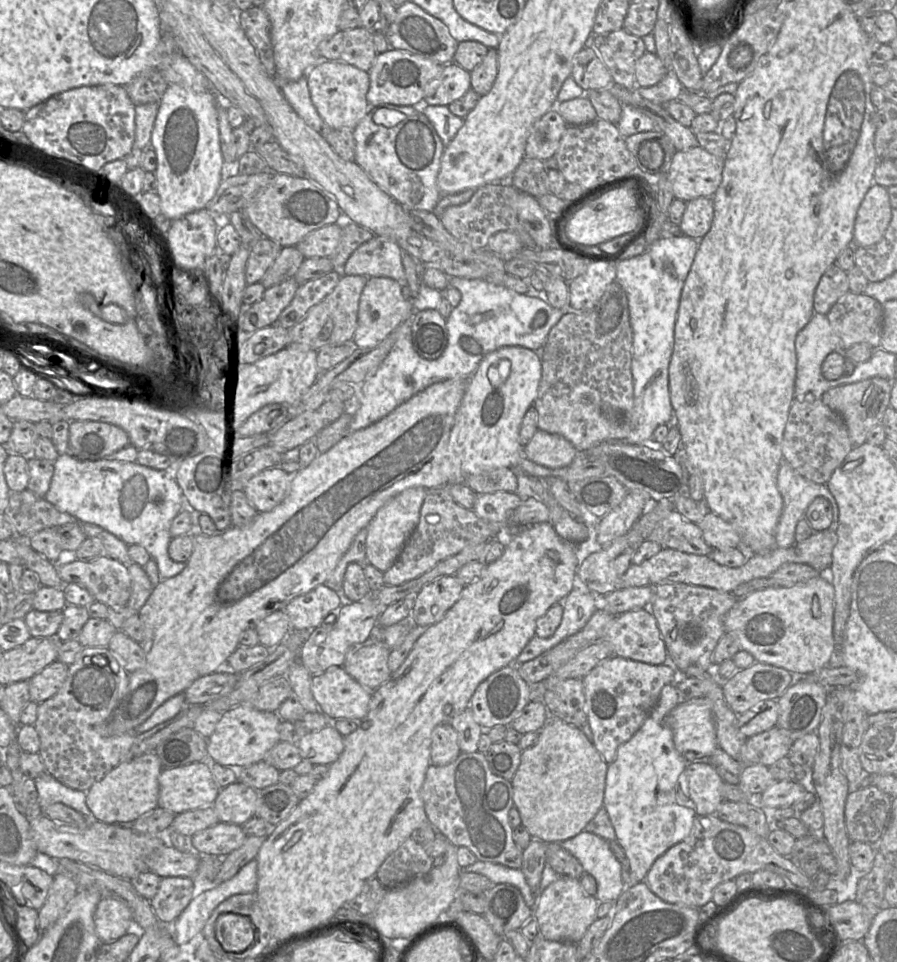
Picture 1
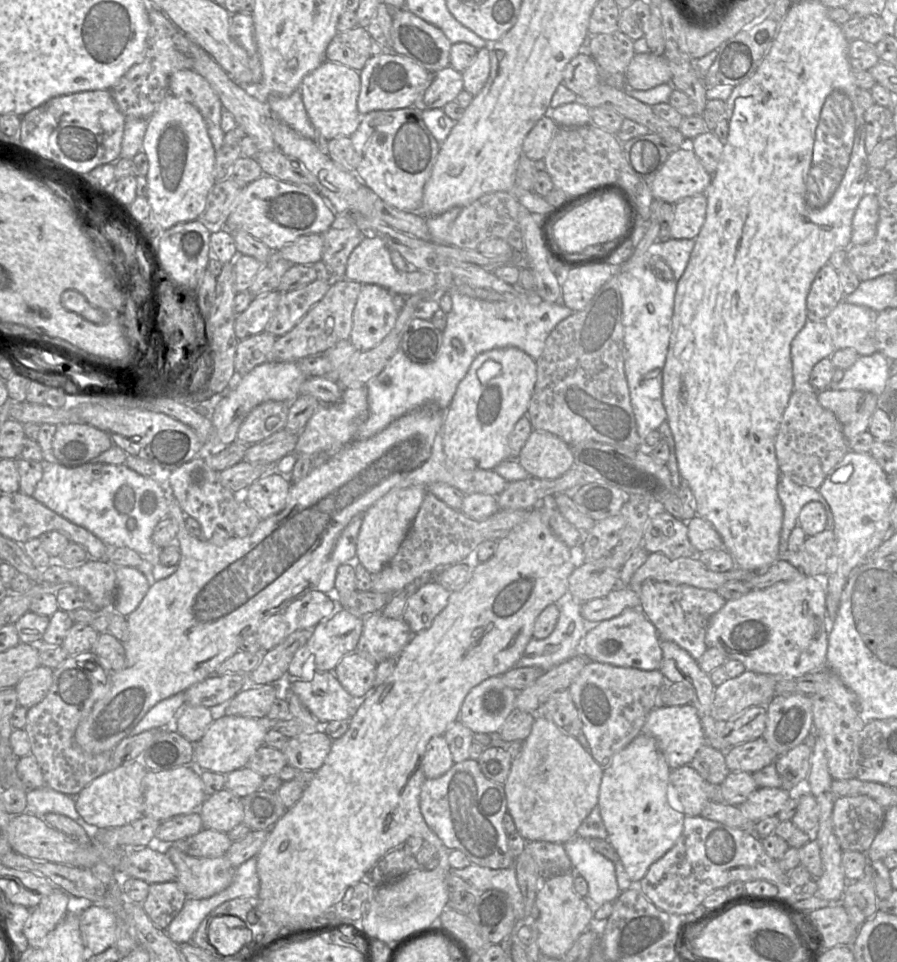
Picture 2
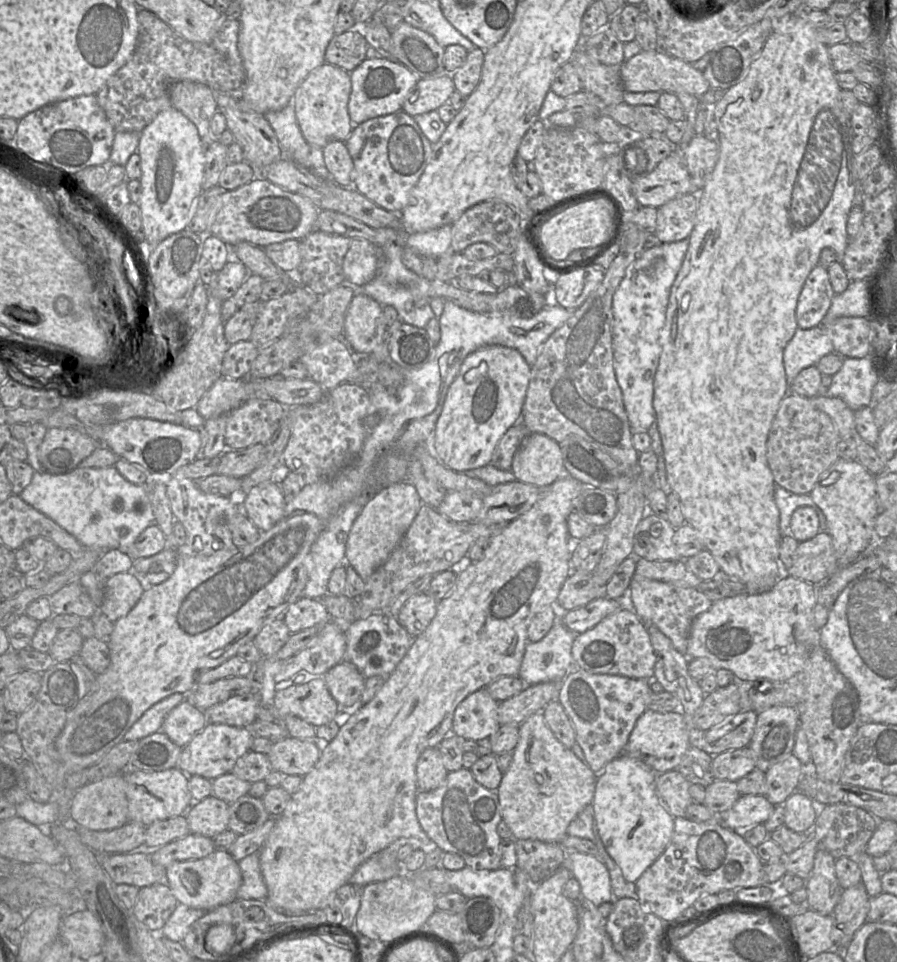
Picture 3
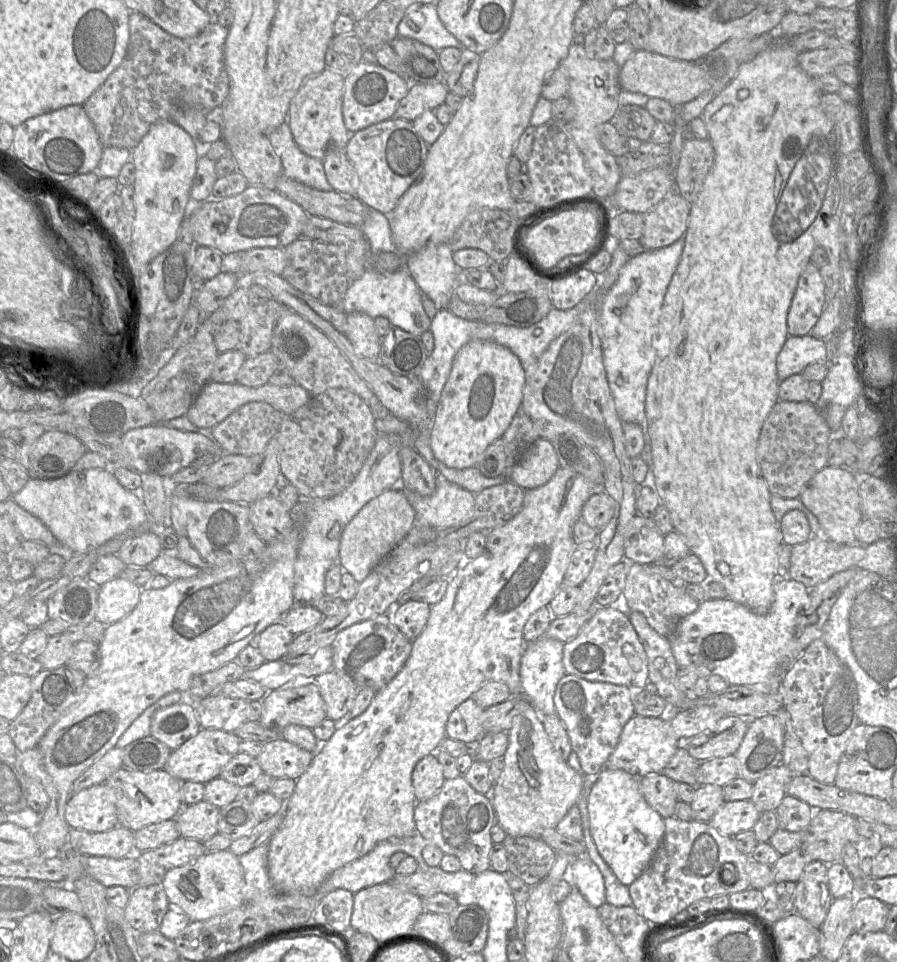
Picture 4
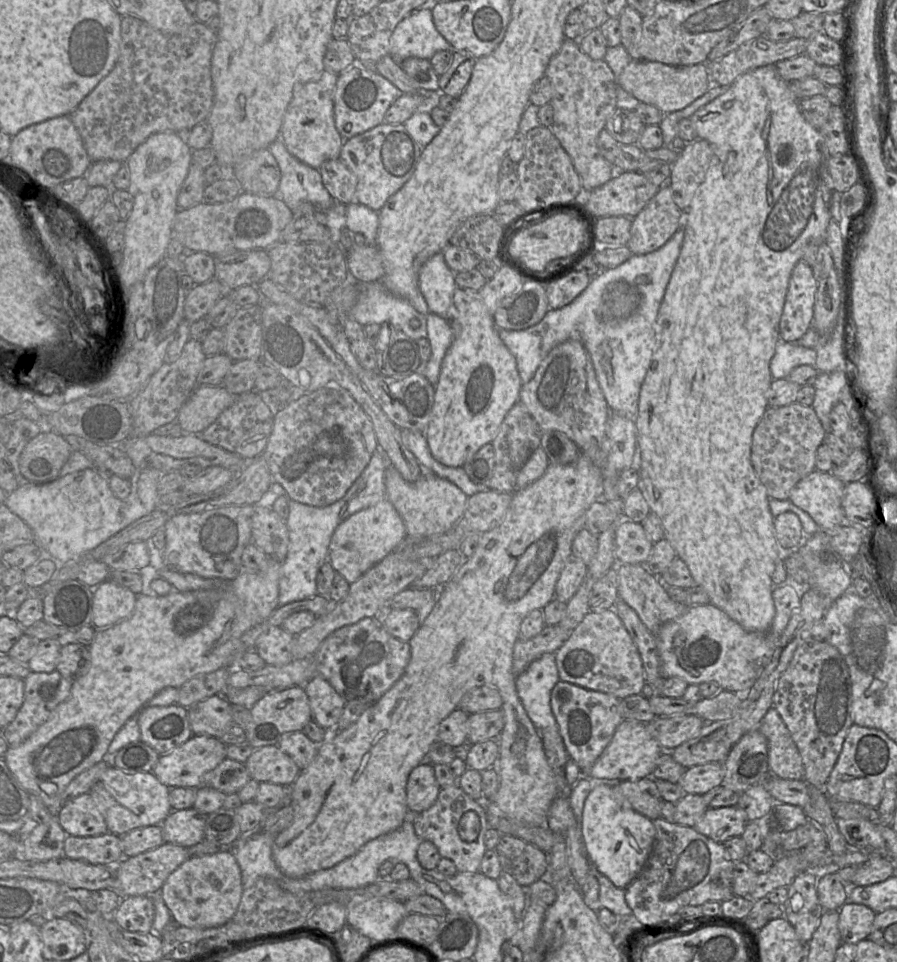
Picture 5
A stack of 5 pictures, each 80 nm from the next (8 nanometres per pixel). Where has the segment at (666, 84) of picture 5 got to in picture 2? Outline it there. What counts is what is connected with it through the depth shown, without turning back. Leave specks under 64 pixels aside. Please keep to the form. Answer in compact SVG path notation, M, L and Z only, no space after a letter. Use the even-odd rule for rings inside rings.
M650 53L635 54L626 70L626 87L646 91L669 83L671 71L664 56Z

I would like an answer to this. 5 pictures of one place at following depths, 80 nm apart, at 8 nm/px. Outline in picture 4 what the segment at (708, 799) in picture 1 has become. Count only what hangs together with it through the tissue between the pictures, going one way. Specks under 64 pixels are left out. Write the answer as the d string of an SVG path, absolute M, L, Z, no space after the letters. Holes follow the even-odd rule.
M663 774L639 778L639 787L644 799L663 819L674 815L678 802L674 784L675 781Z

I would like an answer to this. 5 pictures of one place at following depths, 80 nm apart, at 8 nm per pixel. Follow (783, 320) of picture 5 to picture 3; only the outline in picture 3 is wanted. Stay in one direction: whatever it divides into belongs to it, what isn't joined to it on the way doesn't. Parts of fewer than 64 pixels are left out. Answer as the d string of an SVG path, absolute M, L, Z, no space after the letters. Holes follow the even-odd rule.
M817 264L802 287L796 306L796 320L800 329L821 325L831 306L835 292L827 269Z

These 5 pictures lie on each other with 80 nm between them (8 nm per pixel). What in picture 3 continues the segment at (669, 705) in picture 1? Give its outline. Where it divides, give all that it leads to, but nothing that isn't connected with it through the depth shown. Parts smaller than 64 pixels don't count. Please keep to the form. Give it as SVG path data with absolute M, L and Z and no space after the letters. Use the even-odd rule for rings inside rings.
M620 754L603 768L603 774L596 782L592 806L597 832L606 852L621 868L627 882L635 883L657 860L666 849L674 830L674 817L660 805L655 792L657 775L643 761Z

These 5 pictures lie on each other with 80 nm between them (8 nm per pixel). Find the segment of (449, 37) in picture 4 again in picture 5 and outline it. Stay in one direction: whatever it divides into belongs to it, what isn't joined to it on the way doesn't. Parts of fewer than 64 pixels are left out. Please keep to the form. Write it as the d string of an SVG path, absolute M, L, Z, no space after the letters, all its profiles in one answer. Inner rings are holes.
M429 8L413 10L390 37L389 55L398 63L410 57L430 60L439 51L457 50L437 31Z

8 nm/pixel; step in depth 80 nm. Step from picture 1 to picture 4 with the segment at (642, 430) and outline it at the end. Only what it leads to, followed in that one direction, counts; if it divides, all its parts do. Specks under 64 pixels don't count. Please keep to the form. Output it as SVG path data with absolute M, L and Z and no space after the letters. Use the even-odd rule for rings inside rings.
M685 234L668 246L645 250L631 257L599 306L598 335L601 339L603 364L616 411L622 422L634 423L644 429L647 423L645 412L647 381L656 358L653 337L684 244Z

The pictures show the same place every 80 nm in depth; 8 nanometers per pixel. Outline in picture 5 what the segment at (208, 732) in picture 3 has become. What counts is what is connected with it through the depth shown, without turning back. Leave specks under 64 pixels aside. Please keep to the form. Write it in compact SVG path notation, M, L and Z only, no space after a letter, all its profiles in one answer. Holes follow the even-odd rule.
M192 735L185 743L161 755L152 773L167 787L203 785L205 776L226 758L226 745L219 738Z

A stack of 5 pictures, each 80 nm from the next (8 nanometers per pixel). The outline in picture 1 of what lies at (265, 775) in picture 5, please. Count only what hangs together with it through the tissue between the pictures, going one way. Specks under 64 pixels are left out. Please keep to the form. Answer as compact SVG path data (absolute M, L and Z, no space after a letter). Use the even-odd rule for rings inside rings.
M330 724L318 731L306 733L293 744L298 747L301 757L314 766L330 765L344 750L344 737Z

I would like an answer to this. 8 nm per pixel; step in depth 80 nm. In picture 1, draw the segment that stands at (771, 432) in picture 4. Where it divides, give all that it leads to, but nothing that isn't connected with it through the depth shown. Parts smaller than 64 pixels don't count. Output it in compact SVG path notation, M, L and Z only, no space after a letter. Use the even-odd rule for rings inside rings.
M793 394L793 403L789 410L782 440L783 461L804 478L817 484L826 484L852 448L845 422L837 412L823 403L822 398L815 398L813 395L795 398Z

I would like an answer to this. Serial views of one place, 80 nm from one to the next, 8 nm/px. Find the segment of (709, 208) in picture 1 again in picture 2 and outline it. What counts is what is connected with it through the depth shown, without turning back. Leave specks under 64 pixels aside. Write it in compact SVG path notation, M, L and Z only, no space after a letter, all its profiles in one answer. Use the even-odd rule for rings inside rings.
M705 194L688 196L674 204L674 218L668 229L668 237L695 239L705 221L707 199Z

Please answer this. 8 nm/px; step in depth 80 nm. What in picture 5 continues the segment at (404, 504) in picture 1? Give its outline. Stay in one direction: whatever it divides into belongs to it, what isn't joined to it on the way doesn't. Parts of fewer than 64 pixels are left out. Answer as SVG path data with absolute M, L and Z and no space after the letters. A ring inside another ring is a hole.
M384 498L374 506L351 515L337 526L329 544L328 561L338 574L353 584L391 553L406 535L401 516L392 503Z

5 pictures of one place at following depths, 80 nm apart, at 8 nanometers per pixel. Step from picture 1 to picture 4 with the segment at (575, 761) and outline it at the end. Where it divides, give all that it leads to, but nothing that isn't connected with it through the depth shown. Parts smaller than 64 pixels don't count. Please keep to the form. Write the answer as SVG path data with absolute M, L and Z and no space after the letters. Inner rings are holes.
M524 700L524 709L514 719L508 731L509 745L504 754L504 770L493 785L493 805L498 823L511 836L539 837L547 829L555 829L569 809L576 805L583 791L584 774L572 769L554 749L542 722L542 716Z

